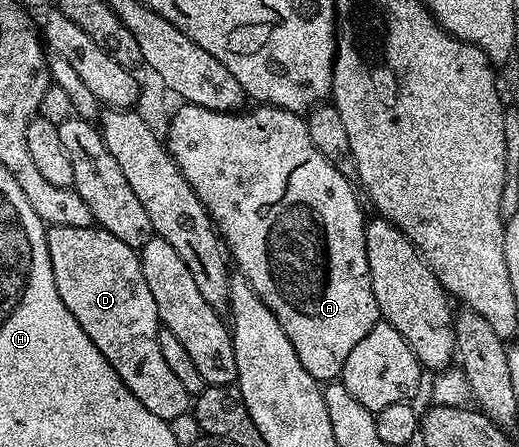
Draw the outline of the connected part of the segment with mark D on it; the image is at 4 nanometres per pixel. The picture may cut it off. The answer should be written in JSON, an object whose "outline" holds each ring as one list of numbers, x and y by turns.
{"outline":[[97,225,47,226,46,244,60,301,68,305,68,313,80,321,80,329,92,337,92,345,104,353,140,405,166,422,189,412,192,397,160,353,158,310,144,281,139,252]]}

